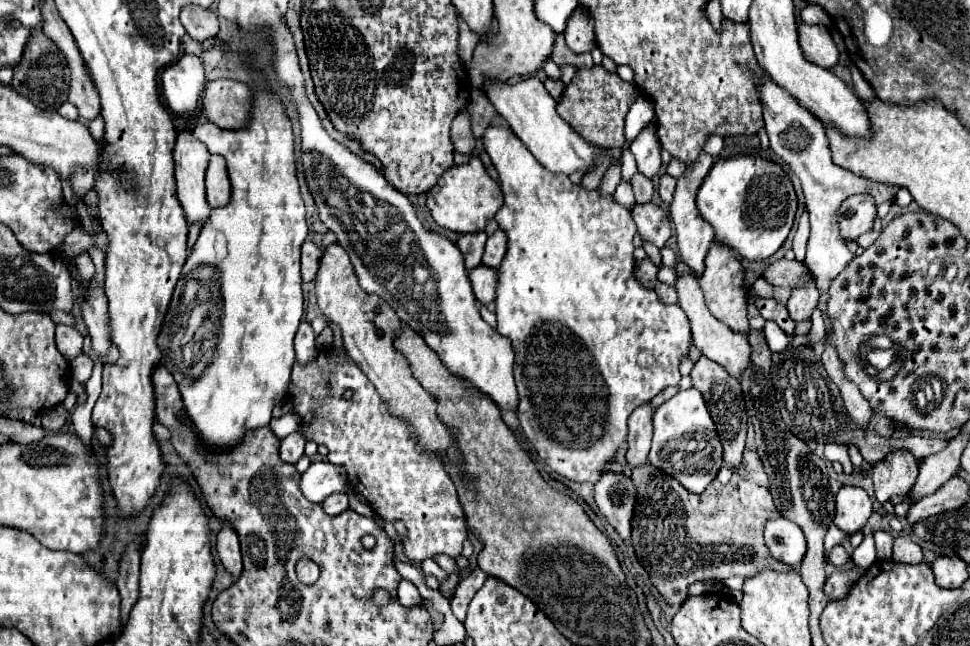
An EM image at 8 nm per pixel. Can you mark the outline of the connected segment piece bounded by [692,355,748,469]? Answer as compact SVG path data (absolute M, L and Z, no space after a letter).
M704 355L700 357L700 361L694 365L692 369L692 387L696 387L706 405L708 411L714 419L720 443L722 443L722 459L724 463L728 463L730 469L736 469L742 463L742 451L744 451L744 443L746 443L746 423L748 423L748 415L744 411L744 397L742 397L742 389L738 379L732 379L732 375L728 375L728 371L724 371L718 363L706 359Z

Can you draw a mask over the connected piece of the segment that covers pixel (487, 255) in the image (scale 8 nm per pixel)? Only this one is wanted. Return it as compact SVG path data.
M498 229L486 241L486 249L484 249L484 255L482 255L482 265L496 269L500 265L502 257L504 257L504 253L506 253L506 235L504 235L502 229Z

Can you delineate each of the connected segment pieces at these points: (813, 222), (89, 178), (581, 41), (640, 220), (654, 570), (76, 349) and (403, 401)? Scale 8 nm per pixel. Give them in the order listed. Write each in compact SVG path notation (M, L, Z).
M768 75L754 77L754 85L758 87L760 103L764 109L764 127L770 137L770 149L800 177L804 197L806 197L806 209L810 217L810 239L808 239L808 251L806 251L806 267L816 279L818 291L820 291L820 303L818 309L822 311L826 331L832 329L832 321L828 319L826 313L826 301L828 301L828 287L832 279L852 261L852 253L846 247L846 241L840 237L838 231L838 209L840 203L856 193L868 193L868 187L872 181L864 177L856 177L846 169L840 169L838 165L832 163L830 157L830 147L828 147L828 137L826 137L826 127L816 119L806 107L800 107L788 91L784 91L778 83L768 79Z
M80 171L76 179L72 179L72 189L78 199L84 199L84 195L94 187L94 175L92 171Z
M580 5L576 7L576 11L570 15L570 19L566 23L564 39L566 39L566 45L574 53L586 53L586 51L592 51L596 47L592 17Z
M654 203L634 205L632 217L634 217L634 223L638 227L638 233L646 241L654 243L656 247L664 247L664 243L670 239L672 227L670 227L668 213L662 207L658 207Z
M646 463L642 467L636 467L634 471L634 485L636 485L636 509L632 517L632 547L636 551L636 557L640 565L650 575L652 585L658 589L658 593L664 597L668 605L682 605L686 601L686 591L692 583L704 581L704 579L726 579L732 575L740 577L752 577L760 569L776 569L776 571L788 571L790 567L776 561L766 543L764 543L764 523L768 519L778 519L780 513L772 501L772 495L766 487L746 481L740 475L732 475L732 479L722 485L718 479L714 479L704 493L694 495L686 491L674 477L666 475L664 471L656 469L654 465Z
M56 325L56 347L64 355L66 361L72 361L80 355L82 349L82 335L70 325Z
M338 243L330 245L324 251L320 271L316 277L316 297L318 307L326 315L326 319L342 327L344 349L348 357L352 357L358 363L358 367L366 373L366 377L376 385L390 413L396 417L410 419L418 441L424 447L428 447L432 455L438 457L440 453L448 451L446 455L458 461L460 455L454 447L452 433L436 415L436 399L428 391L424 391L424 387L414 379L406 357L394 349L394 331L402 327L402 321L394 315L392 307L388 307L384 299L380 299L380 295L368 295L366 291L360 291L348 253Z

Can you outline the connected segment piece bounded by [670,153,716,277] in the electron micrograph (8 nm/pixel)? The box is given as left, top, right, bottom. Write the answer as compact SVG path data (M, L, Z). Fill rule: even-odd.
M702 153L700 159L696 159L696 163L690 163L684 171L682 177L678 177L678 187L676 187L676 193L674 193L674 201L670 203L670 219L676 227L676 243L678 243L678 259L682 263L686 263L692 273L696 277L702 275L704 271L704 257L712 245L712 239L714 239L714 231L712 227L708 227L708 223L704 223L704 219L700 219L700 211L696 207L696 193L700 189L700 185L704 183L708 171L712 169L714 165L714 157L708 155L708 153Z

